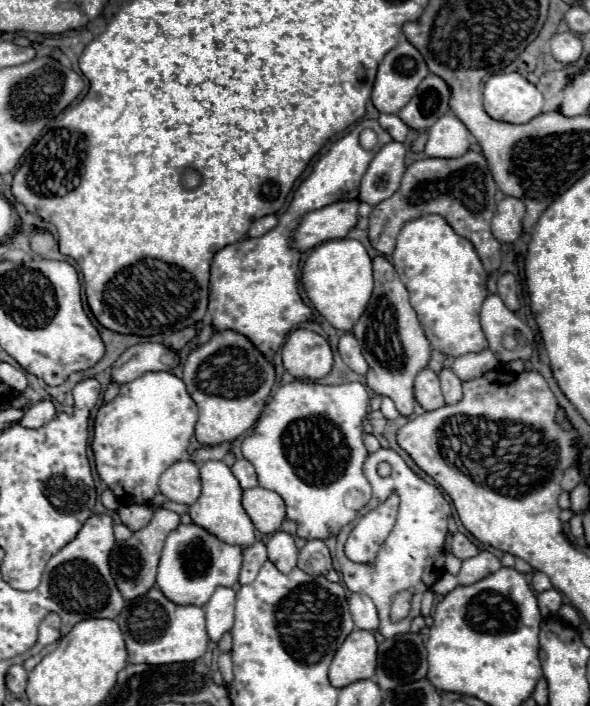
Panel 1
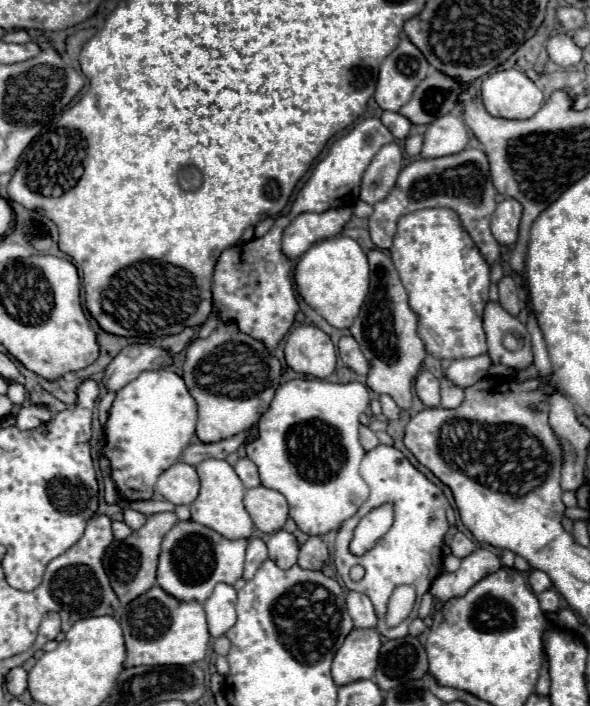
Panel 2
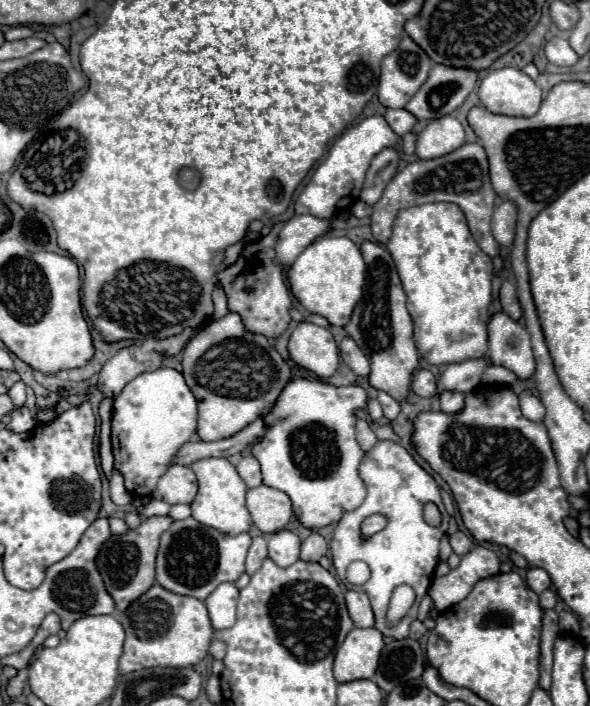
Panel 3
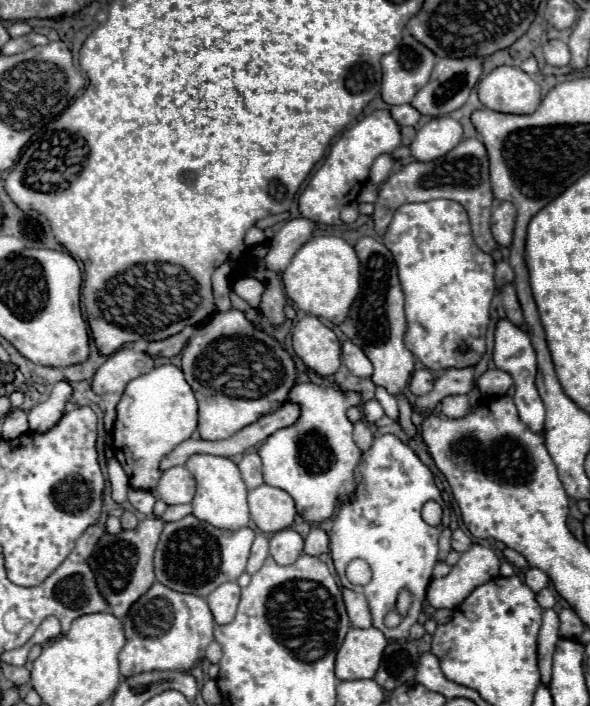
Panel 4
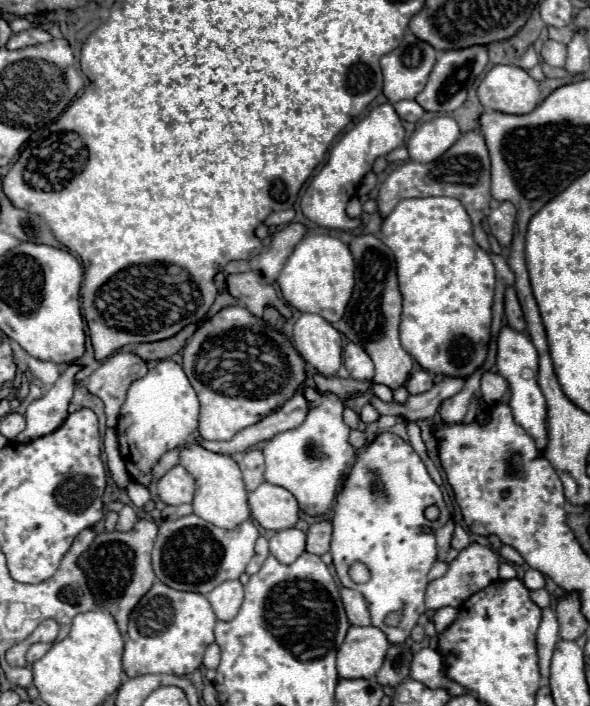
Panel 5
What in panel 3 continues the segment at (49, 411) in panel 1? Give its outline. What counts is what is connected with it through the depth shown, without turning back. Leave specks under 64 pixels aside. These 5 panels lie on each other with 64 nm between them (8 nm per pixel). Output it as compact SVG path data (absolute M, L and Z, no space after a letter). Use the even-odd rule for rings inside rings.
M26 406L12 410L10 424L8 424L8 428L12 432L30 432L36 426L38 426L38 420L36 420L36 412L34 410L30 410Z

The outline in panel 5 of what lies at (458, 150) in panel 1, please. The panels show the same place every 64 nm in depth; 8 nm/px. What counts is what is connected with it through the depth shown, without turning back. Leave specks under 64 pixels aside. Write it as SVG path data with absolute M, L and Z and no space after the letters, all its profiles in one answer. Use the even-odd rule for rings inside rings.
M436 116L414 130L408 140L410 158L416 162L432 162L440 158L456 140L460 138L460 128L450 116Z

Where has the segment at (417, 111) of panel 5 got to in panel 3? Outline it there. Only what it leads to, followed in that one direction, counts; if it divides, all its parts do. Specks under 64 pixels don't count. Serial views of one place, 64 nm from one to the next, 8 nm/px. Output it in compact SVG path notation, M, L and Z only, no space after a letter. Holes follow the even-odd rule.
M400 108L400 110L386 110L384 118L388 120L388 126L390 126L398 136L408 134L408 132L412 130L412 126L416 124L416 118L414 118L410 112L402 110L402 108Z

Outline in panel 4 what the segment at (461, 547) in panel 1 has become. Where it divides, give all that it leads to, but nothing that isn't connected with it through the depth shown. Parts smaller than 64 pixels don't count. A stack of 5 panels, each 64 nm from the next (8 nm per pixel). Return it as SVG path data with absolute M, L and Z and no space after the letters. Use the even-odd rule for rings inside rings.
M460 528L452 532L452 548L454 548L456 552L462 554L462 552L466 552L470 546L472 546L472 538L466 536Z

